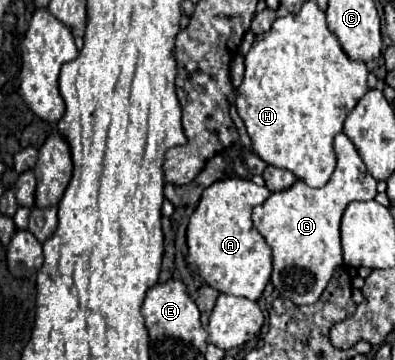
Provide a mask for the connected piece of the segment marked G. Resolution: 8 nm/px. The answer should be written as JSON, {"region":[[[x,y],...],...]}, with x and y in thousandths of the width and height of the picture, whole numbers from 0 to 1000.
{"region":[[[858,369],[843,408],[853,458],[823,519],[792,525],[767,514],[767,503],[752,503],[722,531],[686,536],[666,569],[641,581],[641,625],[691,697],[686,786],[747,847],[792,847],[813,825],[848,747],[868,736],[858,614],[873,575],[889,558],[934,558],[954,542],[954,503],[934,486],[889,386],[873,369]]]}

